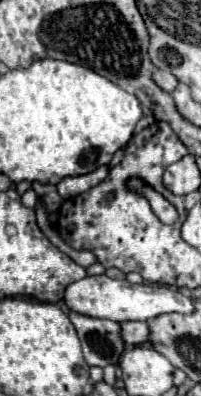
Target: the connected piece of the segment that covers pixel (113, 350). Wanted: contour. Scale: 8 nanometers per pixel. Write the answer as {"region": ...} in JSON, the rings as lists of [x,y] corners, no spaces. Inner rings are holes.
{"region":[[[70,313],[68,317],[78,331],[84,359],[90,367],[92,365],[106,367],[110,363],[112,365],[118,363],[124,351],[124,339],[122,339],[118,323],[86,317],[80,313]]]}

